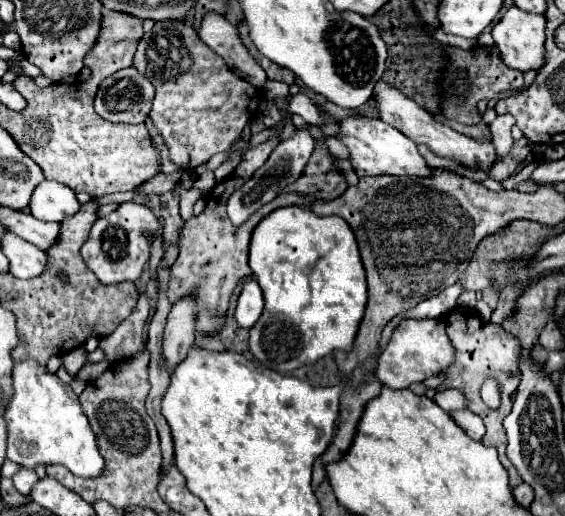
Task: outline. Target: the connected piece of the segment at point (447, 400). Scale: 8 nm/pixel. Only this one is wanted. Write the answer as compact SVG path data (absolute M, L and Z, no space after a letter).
M442 390L434 396L434 400L444 410L466 410L468 408L468 398L464 398L460 390Z

